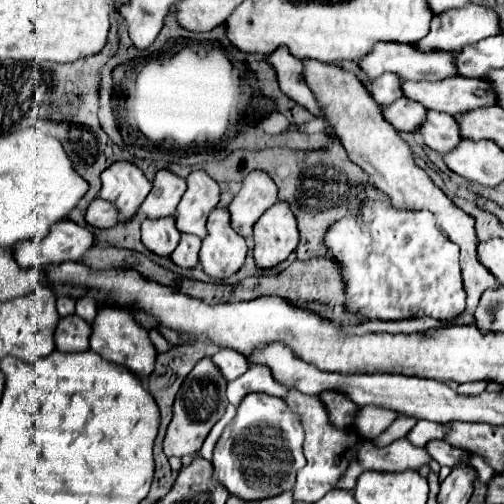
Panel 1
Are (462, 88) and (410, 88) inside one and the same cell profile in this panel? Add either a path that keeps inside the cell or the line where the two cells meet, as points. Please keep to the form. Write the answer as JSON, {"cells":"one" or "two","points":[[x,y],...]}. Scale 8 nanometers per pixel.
{"cells":"one","points":[[453,97]]}

